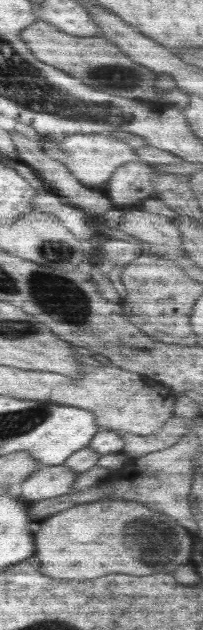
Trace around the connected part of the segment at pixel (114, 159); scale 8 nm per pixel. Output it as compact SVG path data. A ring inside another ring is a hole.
M109 133L67 136L61 143L61 150L65 154L63 164L69 168L69 172L75 174L75 178L81 184L87 184L87 186L106 184L119 166L127 162L140 160L137 154L133 152L131 146L111 136Z

